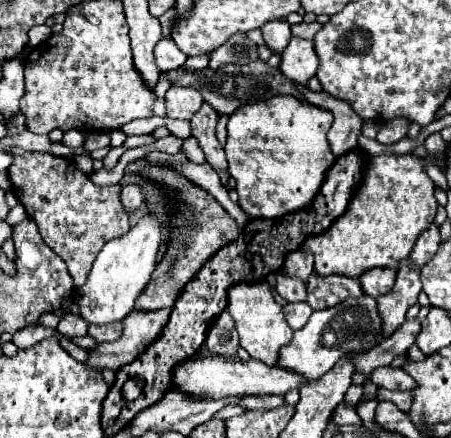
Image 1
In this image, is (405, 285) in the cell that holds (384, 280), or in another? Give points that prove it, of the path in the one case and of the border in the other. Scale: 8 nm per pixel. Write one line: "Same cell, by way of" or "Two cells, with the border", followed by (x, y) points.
Two cells, with the border (377, 298), (381, 295), (386, 295), (387, 293), (389, 293), (391, 289), (393, 289), (393, 287), (395, 286), (397, 276), (396, 270)

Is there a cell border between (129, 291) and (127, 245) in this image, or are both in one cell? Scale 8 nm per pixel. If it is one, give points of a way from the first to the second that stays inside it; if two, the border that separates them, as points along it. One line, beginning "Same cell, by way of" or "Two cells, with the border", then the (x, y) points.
Same cell, by way of (132, 268)

